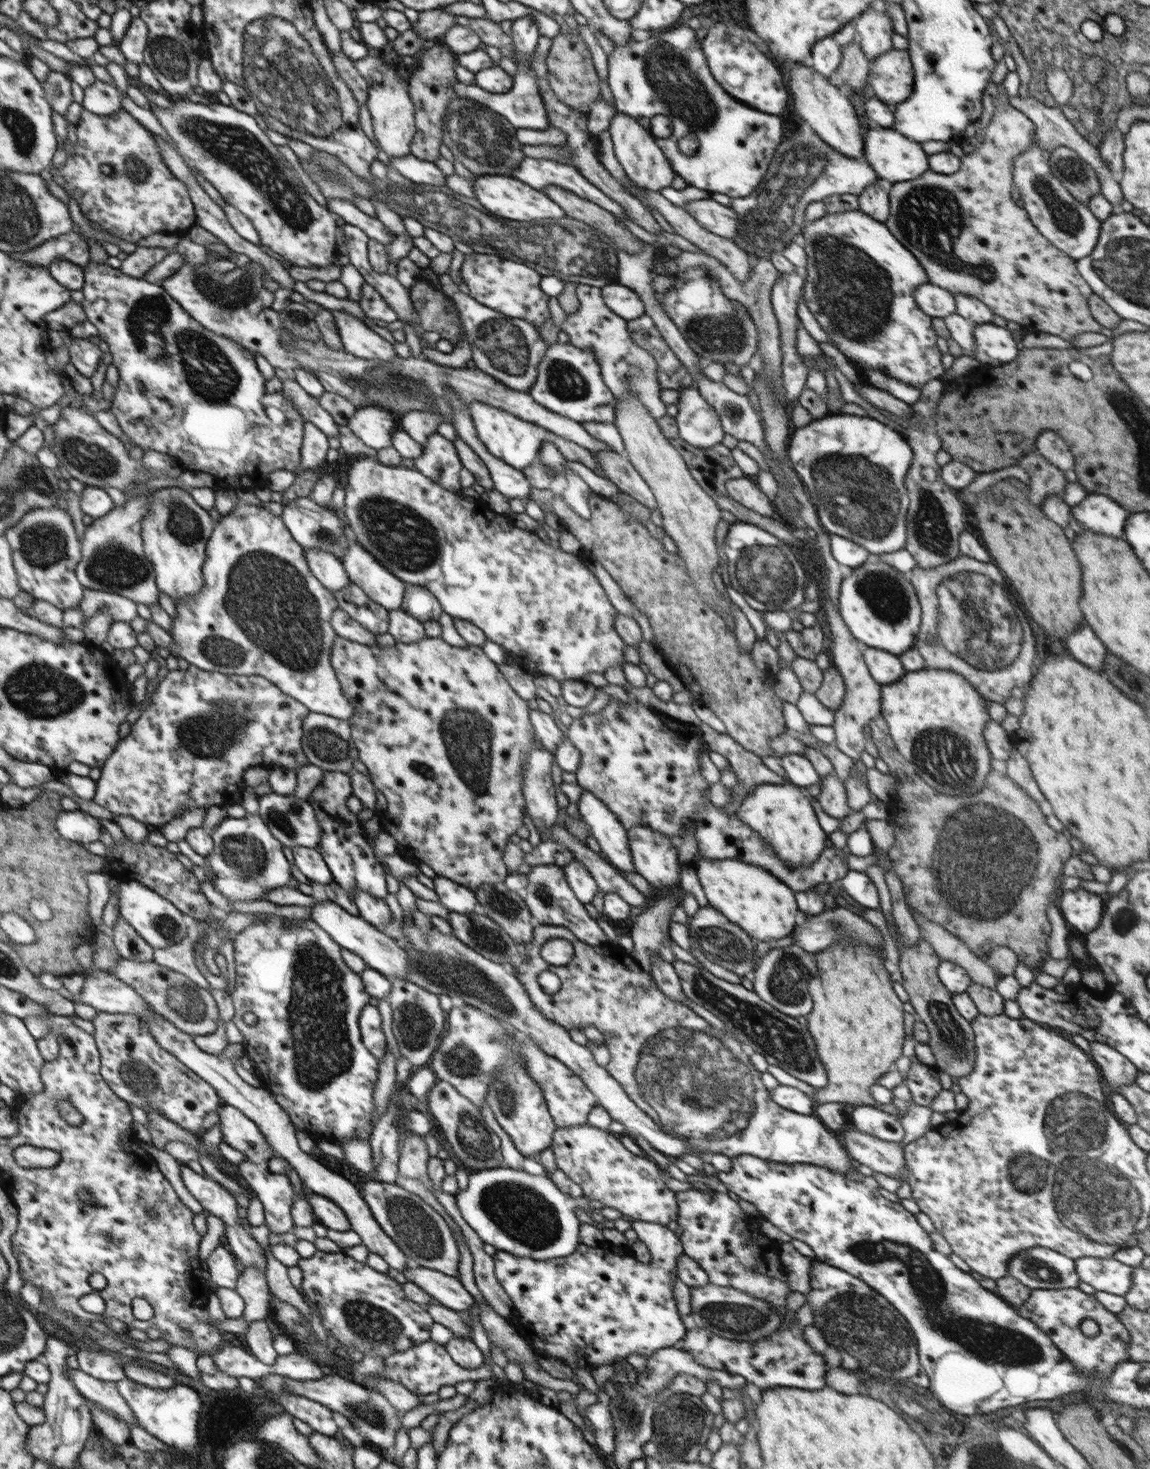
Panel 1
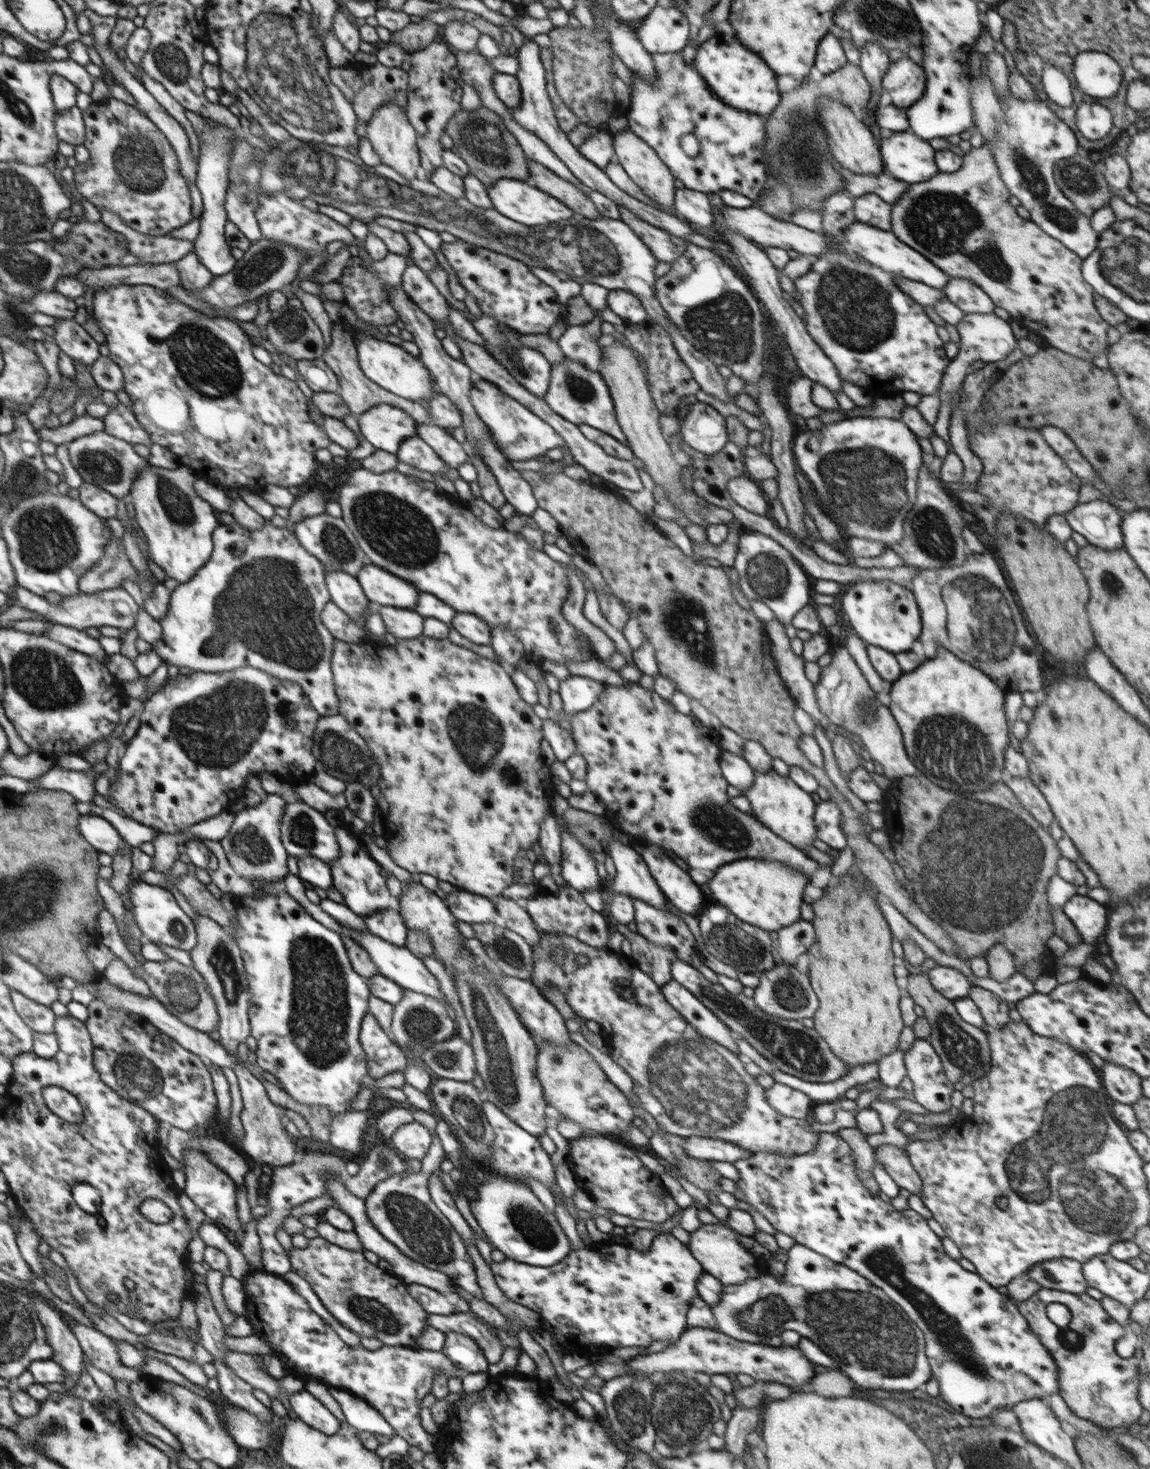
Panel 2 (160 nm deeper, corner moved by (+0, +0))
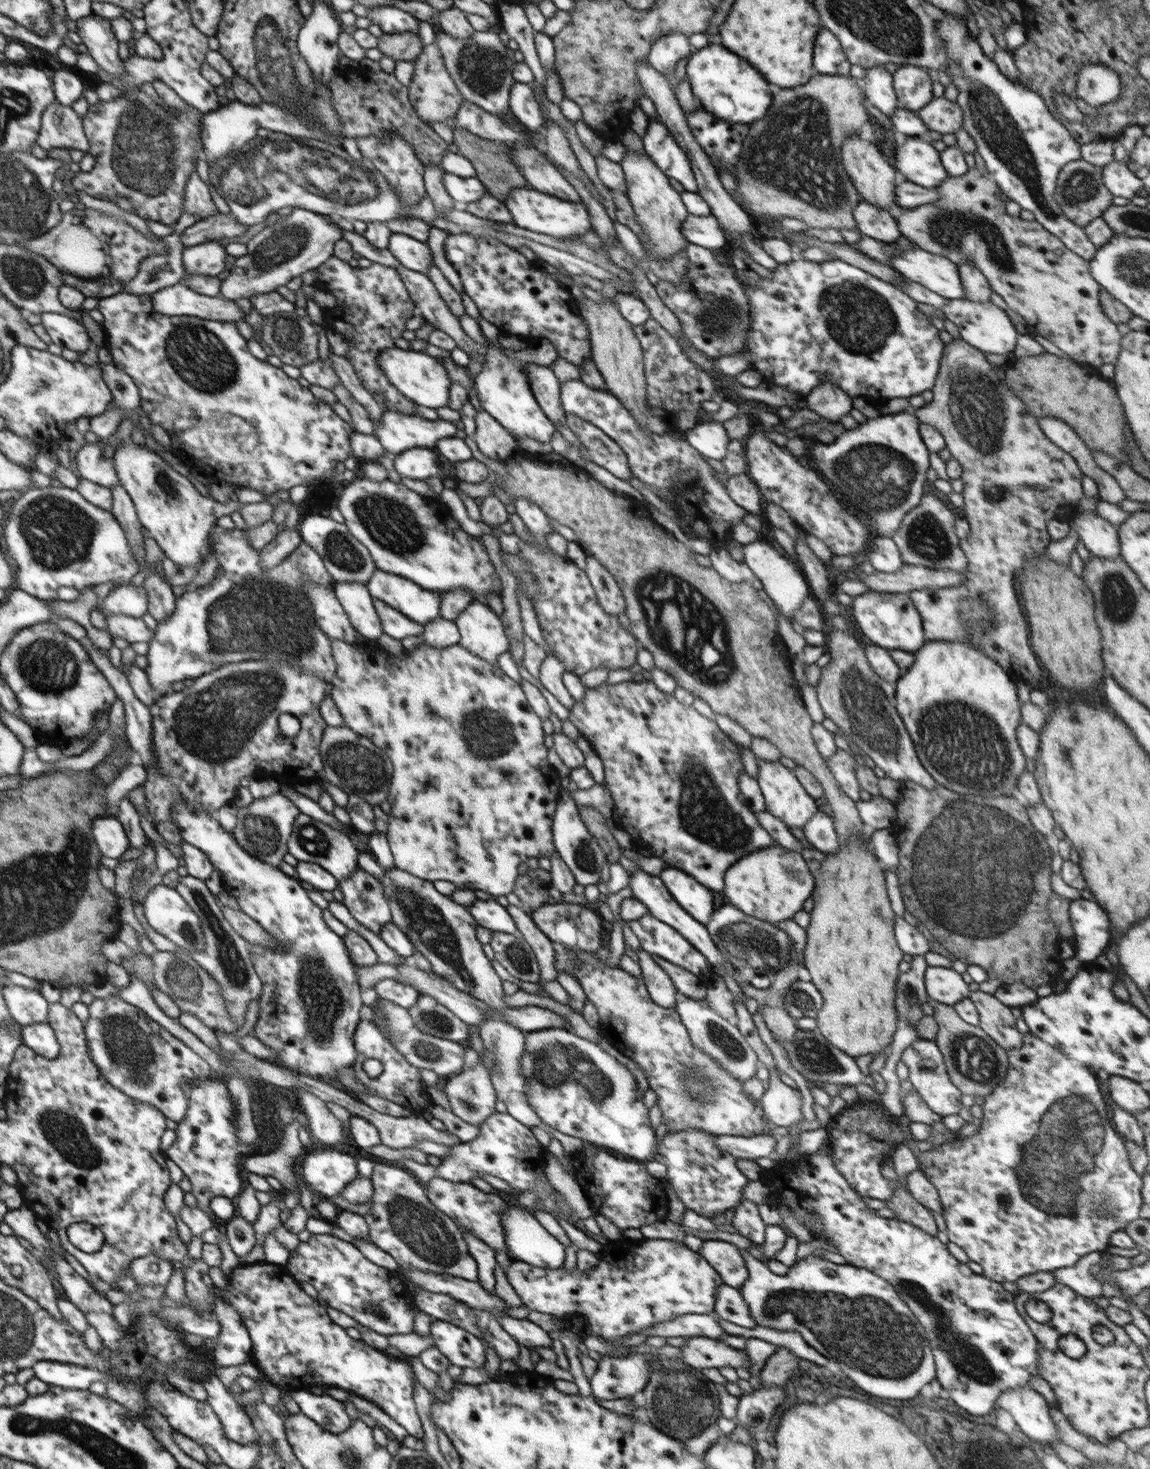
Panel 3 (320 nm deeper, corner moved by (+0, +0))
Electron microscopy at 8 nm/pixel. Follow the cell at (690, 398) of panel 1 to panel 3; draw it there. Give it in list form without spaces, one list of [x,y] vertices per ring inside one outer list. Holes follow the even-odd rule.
[[[718,421],[699,422],[684,434],[684,438],[706,458],[722,460],[727,453],[731,438],[723,423]]]

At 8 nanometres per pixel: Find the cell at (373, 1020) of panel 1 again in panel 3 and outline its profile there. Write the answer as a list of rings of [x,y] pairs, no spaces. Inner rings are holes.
[[[361,1020],[354,1033],[354,1047],[358,1056],[356,1056],[356,1062],[351,1068],[356,1073],[356,1079],[360,1080],[370,1095],[400,1104],[414,1114],[428,1110],[432,1101],[427,1094],[426,1086],[421,1080],[419,1069],[406,1061],[406,1058],[394,1048],[376,1024],[372,1021]],[[370,1058],[379,1060],[384,1068],[382,1074],[377,1078],[369,1078],[363,1069],[363,1063]]]

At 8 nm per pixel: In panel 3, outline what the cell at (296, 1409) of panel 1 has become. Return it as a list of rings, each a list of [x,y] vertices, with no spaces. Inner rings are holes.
[[[300,1389],[291,1391],[290,1396],[302,1413],[328,1432],[340,1434],[352,1426],[353,1420],[346,1413],[344,1403],[330,1395],[312,1394],[307,1389]]]

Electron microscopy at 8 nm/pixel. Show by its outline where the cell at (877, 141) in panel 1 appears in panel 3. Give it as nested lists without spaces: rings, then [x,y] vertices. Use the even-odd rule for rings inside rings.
[[[908,136],[906,141],[895,147],[896,165],[900,179],[908,180],[926,189],[936,189],[942,185],[942,181],[948,176],[946,169],[941,163],[941,152],[934,149],[932,141],[928,137]]]

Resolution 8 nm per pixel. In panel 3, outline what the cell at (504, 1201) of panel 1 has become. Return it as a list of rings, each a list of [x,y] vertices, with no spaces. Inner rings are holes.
[[[512,1200],[506,1204],[507,1210],[503,1212],[501,1221],[507,1236],[506,1244],[516,1260],[527,1262],[542,1269],[561,1268],[566,1258],[565,1246],[544,1229],[544,1226],[534,1217],[530,1209],[523,1208],[521,1205],[514,1205]]]

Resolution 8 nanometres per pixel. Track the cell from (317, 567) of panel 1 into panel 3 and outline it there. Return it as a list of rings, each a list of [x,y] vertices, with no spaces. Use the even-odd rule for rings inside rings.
[[[335,582],[333,591],[351,625],[362,636],[376,641],[385,634],[374,609],[374,598],[369,594],[366,585],[356,582]]]

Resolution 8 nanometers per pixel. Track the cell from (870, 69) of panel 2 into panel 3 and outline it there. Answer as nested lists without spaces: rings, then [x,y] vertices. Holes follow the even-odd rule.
[[[884,66],[872,67],[866,70],[861,83],[868,103],[880,110],[886,117],[892,117],[900,106],[893,88],[893,73],[886,71]]]

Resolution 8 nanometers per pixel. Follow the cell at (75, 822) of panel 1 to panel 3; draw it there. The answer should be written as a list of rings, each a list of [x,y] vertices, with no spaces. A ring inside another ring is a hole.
[[[101,817],[93,822],[92,832],[103,856],[120,859],[131,847],[128,835],[116,817]]]

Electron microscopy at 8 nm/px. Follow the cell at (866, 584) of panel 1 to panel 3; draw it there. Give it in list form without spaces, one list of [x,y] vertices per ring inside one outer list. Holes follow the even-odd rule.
[[[868,589],[866,593],[854,598],[852,616],[862,634],[872,644],[882,648],[916,653],[925,642],[922,617],[906,594],[880,593]]]

